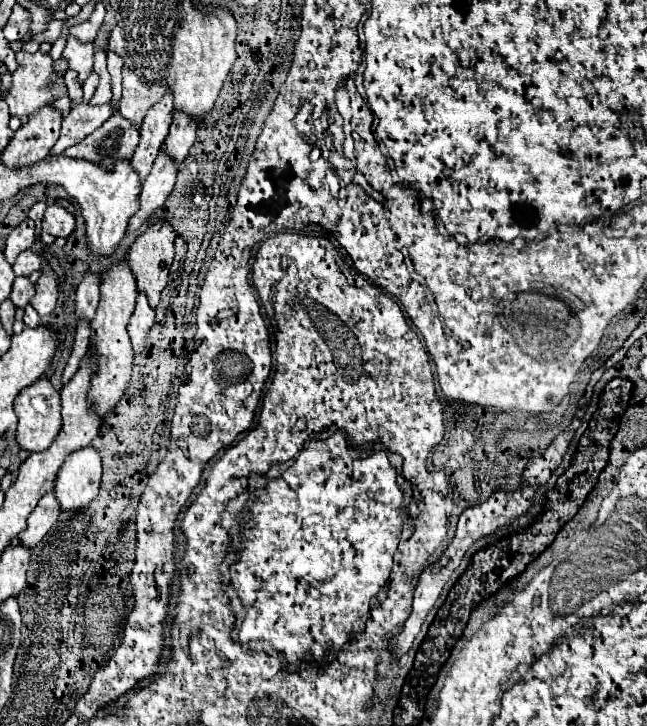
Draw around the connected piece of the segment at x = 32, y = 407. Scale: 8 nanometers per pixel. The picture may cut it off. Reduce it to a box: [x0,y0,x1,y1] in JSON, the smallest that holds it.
[14,377,62,453]

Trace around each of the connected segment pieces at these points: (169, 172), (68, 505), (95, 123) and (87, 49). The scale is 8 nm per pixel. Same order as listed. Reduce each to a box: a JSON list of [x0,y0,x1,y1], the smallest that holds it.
[[128,151,178,231],[56,447,102,511],[52,103,114,153],[64,35,94,83]]

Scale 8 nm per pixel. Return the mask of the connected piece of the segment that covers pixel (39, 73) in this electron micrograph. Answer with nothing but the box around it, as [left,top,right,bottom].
[4,51,68,123]

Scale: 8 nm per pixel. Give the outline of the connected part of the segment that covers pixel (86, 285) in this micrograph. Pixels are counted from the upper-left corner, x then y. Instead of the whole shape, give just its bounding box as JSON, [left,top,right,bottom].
[76,271,100,319]

